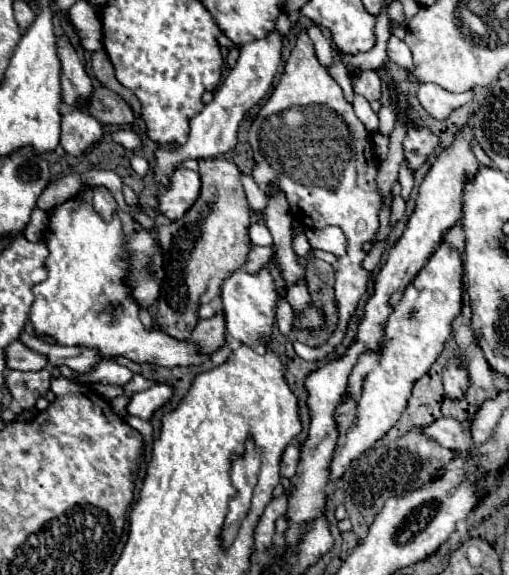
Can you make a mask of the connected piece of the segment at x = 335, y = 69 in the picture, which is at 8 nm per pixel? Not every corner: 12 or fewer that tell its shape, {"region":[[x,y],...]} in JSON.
{"region":[[333,49],[329,73],[343,87],[344,97],[353,102],[354,91],[339,51]]}

